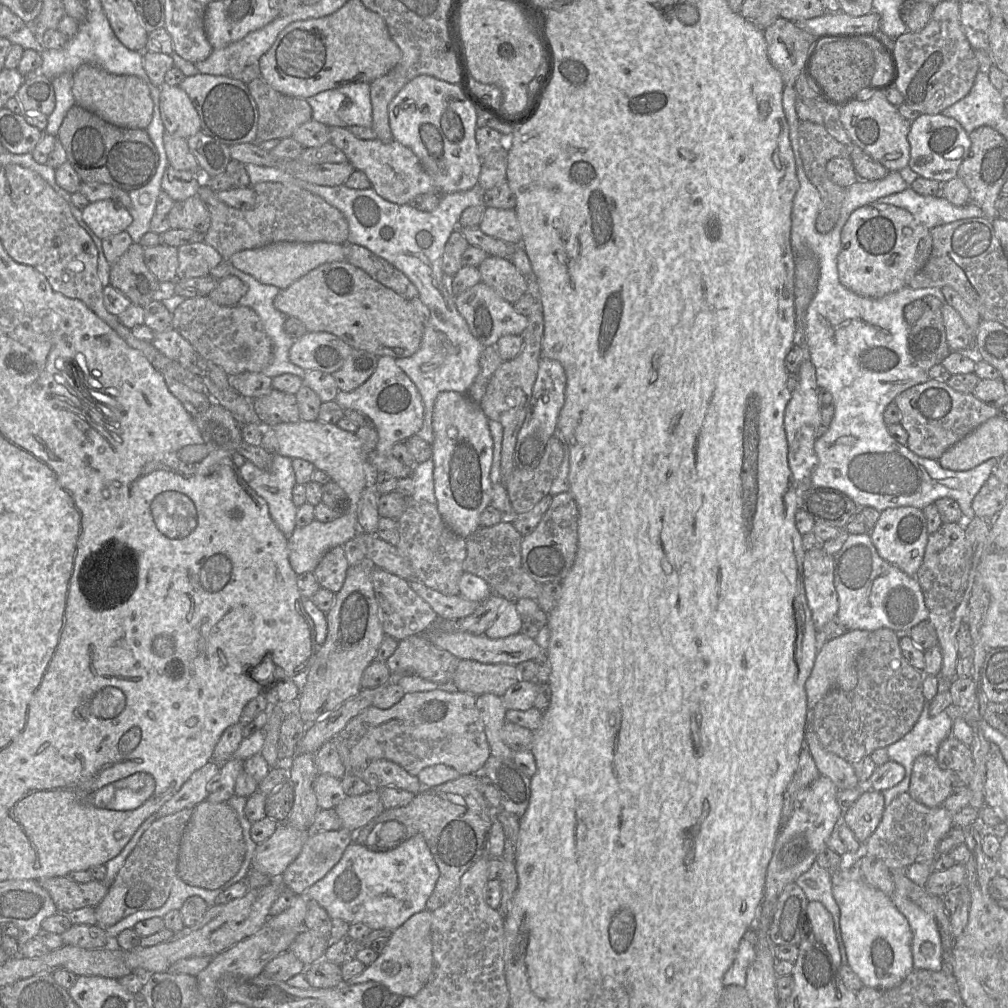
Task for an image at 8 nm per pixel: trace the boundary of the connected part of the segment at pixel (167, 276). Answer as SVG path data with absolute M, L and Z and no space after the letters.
M163 243L145 248L144 261L159 282L177 280L178 248Z

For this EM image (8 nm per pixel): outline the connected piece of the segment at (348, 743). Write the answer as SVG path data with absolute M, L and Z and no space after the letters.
M431 690L406 693L388 709L370 706L351 719L333 738L340 759L347 773L363 770L374 760L388 760L403 767L410 775L417 776L421 770L437 764L452 767L460 775L480 774L486 760L491 756L484 731L484 723L476 708L476 697L464 692Z

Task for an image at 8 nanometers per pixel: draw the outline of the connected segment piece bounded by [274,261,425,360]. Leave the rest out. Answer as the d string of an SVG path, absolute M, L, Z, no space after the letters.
M348 261L329 262L318 266L283 289L274 299L274 307L288 317L300 319L308 332L328 332L345 341L354 349L381 356L407 358L421 345L425 320L417 313L410 300L373 279L368 273Z

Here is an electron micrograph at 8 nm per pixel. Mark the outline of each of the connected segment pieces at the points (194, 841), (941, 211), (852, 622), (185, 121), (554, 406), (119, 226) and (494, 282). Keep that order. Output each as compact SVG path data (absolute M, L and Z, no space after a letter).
M204 800L193 808L180 842L177 876L190 886L215 890L240 869L246 854L246 842L237 813L226 802Z
M909 166L903 168L901 171L899 171L901 177L904 179L904 181L907 183L908 188L905 189L902 192L892 194L886 197L879 198L874 203L883 203L888 205L893 205L899 208L902 208L909 213L912 214L912 216L920 222L922 225L924 225L929 230L949 224L958 220L962 219L968 219L968 218L983 218L985 217L985 214L983 211L974 203L969 202L968 204L957 207L952 205L946 198L942 196L924 196L916 193L910 185L919 177L914 171L910 169Z
M870 533L849 534L834 556L834 584L838 595L837 618L847 631L874 631L889 628L909 632L929 619L930 610L916 577L882 559L872 543Z
M160 86L160 116L167 133L187 139L201 131L201 121L188 94L180 86Z
M541 357L523 424L518 432L514 450L515 467L532 470L540 462L548 440L554 435L560 411L565 401L566 374L557 360Z
M113 199L89 203L82 211L82 217L100 239L126 231L133 221L130 212Z
M488 255L480 263L478 269L481 281L511 304L529 290L529 282L509 258Z

